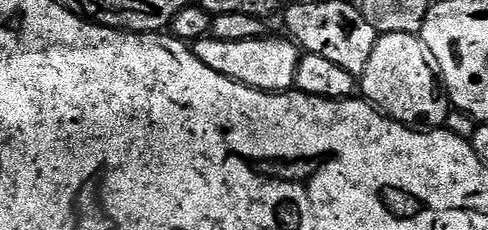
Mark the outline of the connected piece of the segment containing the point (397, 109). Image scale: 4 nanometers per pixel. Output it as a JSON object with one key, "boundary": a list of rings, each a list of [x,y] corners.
{"boundary":[[[417,34],[377,35],[366,70],[358,77],[358,88],[363,99],[400,124],[433,129],[448,123],[448,93],[438,75],[435,58]]]}

